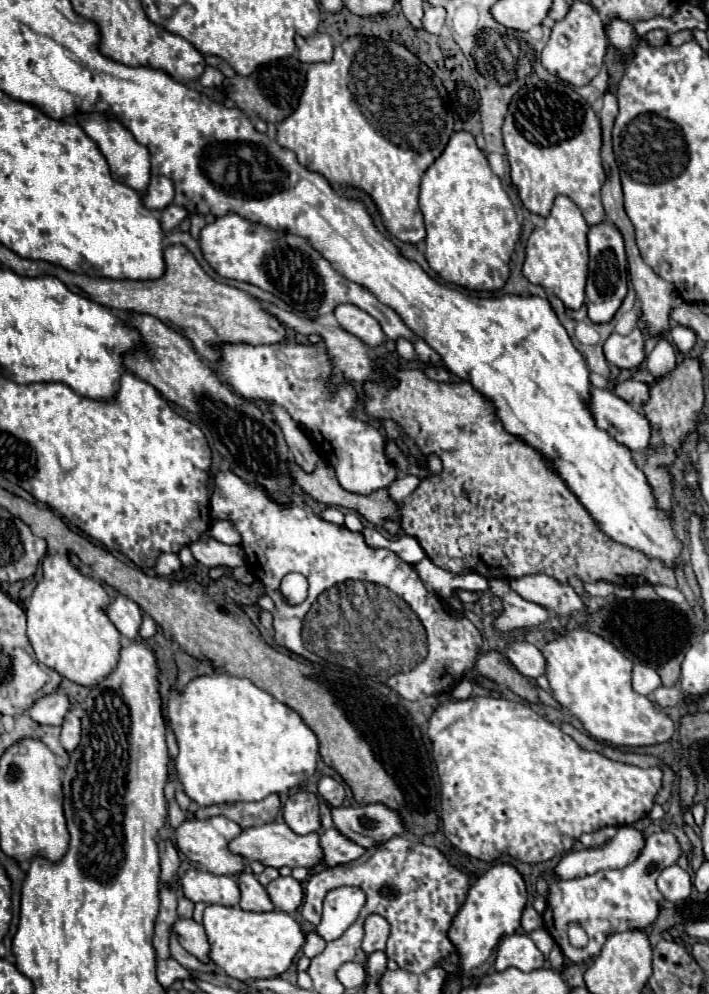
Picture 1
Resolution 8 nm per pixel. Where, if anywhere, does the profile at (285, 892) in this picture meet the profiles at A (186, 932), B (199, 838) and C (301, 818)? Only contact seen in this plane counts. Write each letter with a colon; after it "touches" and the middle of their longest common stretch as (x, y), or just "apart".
A: apart
B: apart
C: apart

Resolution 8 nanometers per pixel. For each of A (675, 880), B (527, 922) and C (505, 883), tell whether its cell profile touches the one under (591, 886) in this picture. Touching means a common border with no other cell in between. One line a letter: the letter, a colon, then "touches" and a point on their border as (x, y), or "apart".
A: touches (656, 882)
B: touches (542, 920)
C: apart

